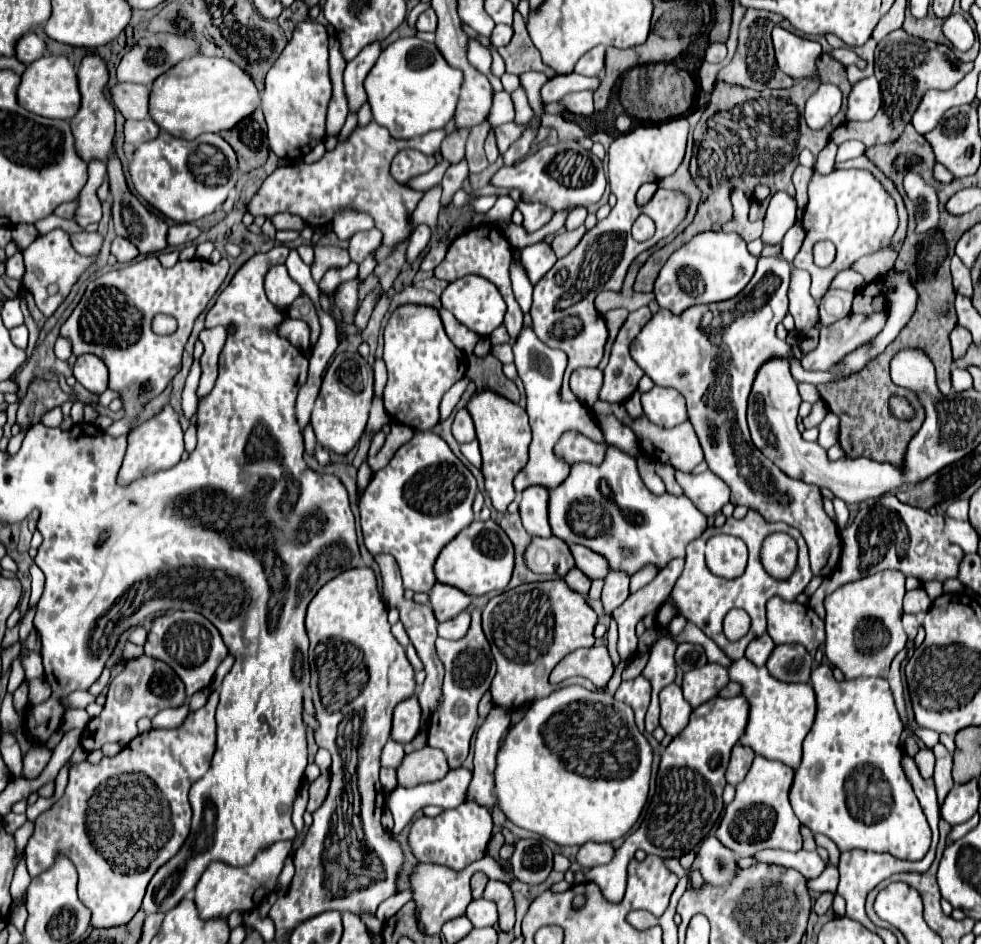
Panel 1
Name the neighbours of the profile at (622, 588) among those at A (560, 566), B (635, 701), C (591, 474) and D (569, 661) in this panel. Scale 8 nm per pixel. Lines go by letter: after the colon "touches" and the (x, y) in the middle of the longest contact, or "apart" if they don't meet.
A: apart
B: apart
C: touches (621, 570)
D: apart

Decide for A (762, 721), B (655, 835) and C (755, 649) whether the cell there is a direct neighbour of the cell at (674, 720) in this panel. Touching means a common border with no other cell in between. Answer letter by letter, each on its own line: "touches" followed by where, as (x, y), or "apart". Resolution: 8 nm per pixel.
A: apart
B: touches (686, 724)
C: apart

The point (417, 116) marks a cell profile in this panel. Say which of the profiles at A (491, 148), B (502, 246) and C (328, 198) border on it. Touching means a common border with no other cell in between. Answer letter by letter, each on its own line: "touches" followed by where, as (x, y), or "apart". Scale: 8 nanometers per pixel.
A: apart
B: apart
C: touches (402, 138)

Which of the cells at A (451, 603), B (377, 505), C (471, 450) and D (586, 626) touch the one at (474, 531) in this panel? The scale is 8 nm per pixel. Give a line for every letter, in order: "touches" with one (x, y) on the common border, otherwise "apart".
A: touches (456, 587)
B: touches (447, 545)
C: apart
D: touches (500, 591)

